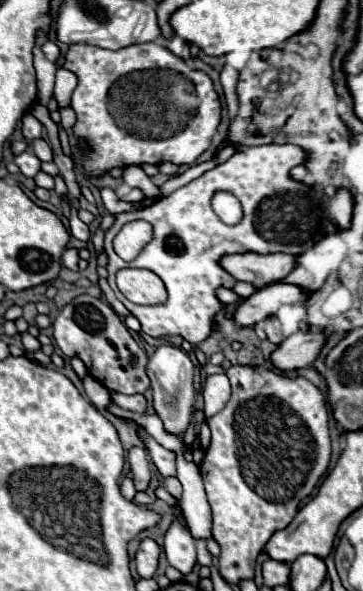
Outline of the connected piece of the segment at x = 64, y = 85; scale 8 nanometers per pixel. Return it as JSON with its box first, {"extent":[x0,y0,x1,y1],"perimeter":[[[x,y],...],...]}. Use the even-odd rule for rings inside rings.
{"extent":[53,67,77,107],"perimeter":[[[59,67],[57,75],[55,75],[55,91],[53,91],[59,107],[69,107],[69,103],[71,103],[69,93],[75,89],[75,85],[77,85],[77,77],[73,77],[73,73],[69,73],[69,69]]]}

